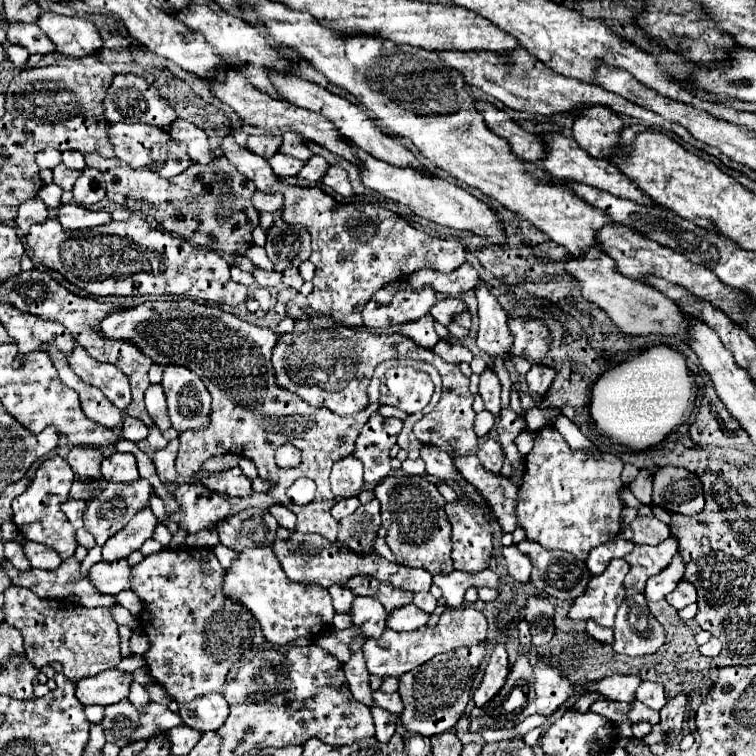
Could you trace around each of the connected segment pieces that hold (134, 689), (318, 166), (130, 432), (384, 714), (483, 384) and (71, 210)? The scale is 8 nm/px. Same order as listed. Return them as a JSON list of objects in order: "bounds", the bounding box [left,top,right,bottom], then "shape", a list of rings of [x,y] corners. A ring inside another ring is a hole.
[{"bounds":[127,682,149,708],"shape":[[[131,682],[131,692],[129,692],[127,698],[129,698],[137,708],[143,706],[145,702],[149,702],[149,696],[147,696],[145,688],[143,688],[139,682]]]},{"bounds":[297,156,327,182],"shape":[[[311,156],[305,166],[299,170],[297,176],[301,178],[307,178],[307,180],[313,180],[313,182],[319,182],[323,178],[323,174],[327,172],[327,160],[321,158],[321,156]]]},{"bounds":[123,416,149,442],"shape":[[[125,416],[125,422],[123,422],[123,436],[131,442],[139,442],[143,438],[147,438],[147,432],[149,428],[137,420],[137,418],[131,418],[131,416]]]},{"bounds":[371,706,397,742],"shape":[[[371,706],[371,714],[373,714],[375,724],[375,738],[379,742],[387,742],[395,734],[397,716],[391,714],[391,712],[387,712],[387,710],[381,710],[377,706]]]},{"bounds":[479,368,501,416],"shape":[[[485,368],[481,374],[481,382],[479,382],[479,394],[485,402],[485,410],[489,410],[493,416],[499,414],[501,410],[501,384],[497,374],[491,368]]]},{"bounds":[55,204,111,230],"shape":[[[63,204],[57,210],[55,216],[63,228],[71,228],[71,230],[79,230],[79,228],[93,228],[99,224],[107,224],[111,222],[111,214],[105,210],[87,210],[79,204]]]}]

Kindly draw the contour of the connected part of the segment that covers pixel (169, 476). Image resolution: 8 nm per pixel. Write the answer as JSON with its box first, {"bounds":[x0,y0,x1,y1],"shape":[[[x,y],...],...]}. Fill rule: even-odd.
{"bounds":[153,438,179,482],"shape":[[[179,438],[171,440],[163,450],[155,452],[153,464],[157,468],[157,474],[159,474],[161,482],[175,482],[177,480],[177,472],[175,472],[177,450],[179,450]]]}

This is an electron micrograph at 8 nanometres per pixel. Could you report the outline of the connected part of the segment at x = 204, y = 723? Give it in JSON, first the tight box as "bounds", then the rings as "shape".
{"bounds":[179,692,229,732],"shape":[[[211,692],[207,696],[191,700],[189,704],[179,706],[179,716],[183,718],[185,726],[195,728],[199,732],[209,732],[217,730],[227,720],[229,706],[221,694]]]}

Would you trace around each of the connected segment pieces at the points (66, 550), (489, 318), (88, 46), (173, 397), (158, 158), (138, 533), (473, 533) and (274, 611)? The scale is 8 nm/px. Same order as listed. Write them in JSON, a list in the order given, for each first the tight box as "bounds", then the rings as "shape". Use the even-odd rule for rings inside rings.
[{"bounds":[13,456,77,560],"shape":[[[53,456],[53,458],[47,458],[45,462],[41,462],[41,466],[35,470],[35,476],[33,476],[31,484],[27,486],[27,490],[13,500],[13,522],[19,528],[19,532],[23,534],[23,538],[57,550],[57,554],[63,560],[73,556],[75,548],[77,548],[75,528],[71,526],[71,522],[67,520],[67,516],[61,510],[61,504],[69,496],[71,484],[73,484],[71,466],[67,464],[65,458]]]},{"bounds":[475,282,511,358],"shape":[[[481,282],[475,288],[475,296],[479,302],[479,332],[477,332],[477,346],[485,350],[491,358],[497,354],[507,354],[511,346],[511,332],[507,328],[507,312],[495,300],[495,296],[487,290]]]},{"bounds":[37,12,101,58],"shape":[[[41,12],[37,24],[43,34],[55,44],[57,52],[63,56],[83,58],[101,48],[99,30],[91,20]]]},{"bounds":[163,366,211,432],"shape":[[[165,366],[163,390],[167,396],[169,418],[177,432],[199,428],[207,424],[211,410],[211,396],[203,380],[185,366]]]},{"bounds":[109,124,193,178],"shape":[[[111,124],[109,126],[109,142],[119,160],[125,160],[131,168],[147,168],[157,172],[163,178],[171,178],[175,174],[185,172],[193,162],[187,156],[185,144],[173,144],[167,140],[167,132],[163,128],[147,126],[147,124]]]},{"bounds":[103,508,157,562],"shape":[[[149,508],[139,512],[123,530],[119,530],[115,536],[111,536],[111,540],[107,540],[107,544],[103,546],[103,560],[113,562],[139,550],[143,542],[151,538],[155,526],[157,518]]]},{"bounds":[445,500,491,572],"shape":[[[459,500],[457,504],[445,504],[445,512],[449,516],[449,522],[452,526],[452,553],[451,558],[454,562],[456,570],[463,572],[479,572],[485,570],[489,566],[489,556],[491,556],[491,526],[483,514],[483,510],[479,510],[475,504],[471,502],[463,502]]]},{"bounds":[223,548,335,646],"shape":[[[251,548],[247,552],[239,552],[237,560],[225,574],[223,590],[227,596],[239,600],[253,612],[267,642],[277,646],[289,644],[299,636],[313,640],[321,632],[321,622],[331,624],[335,616],[329,592],[313,584],[289,582],[271,548]]]}]

